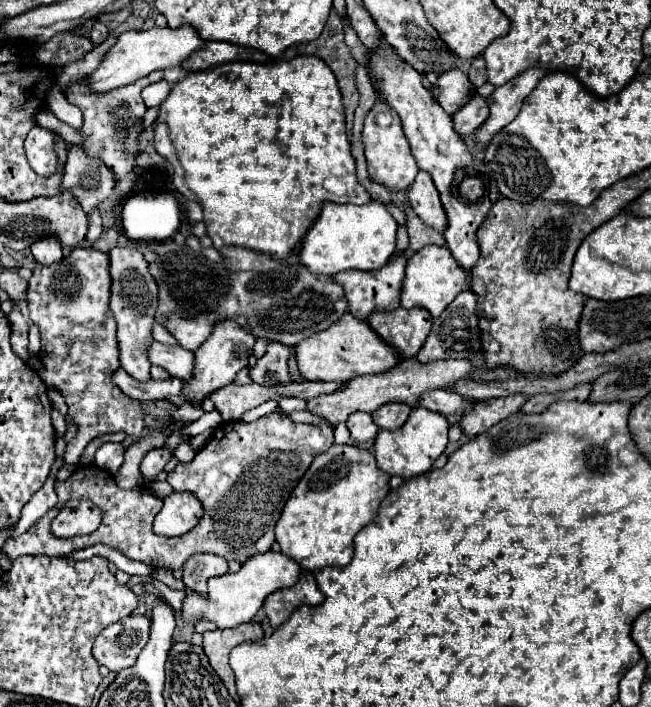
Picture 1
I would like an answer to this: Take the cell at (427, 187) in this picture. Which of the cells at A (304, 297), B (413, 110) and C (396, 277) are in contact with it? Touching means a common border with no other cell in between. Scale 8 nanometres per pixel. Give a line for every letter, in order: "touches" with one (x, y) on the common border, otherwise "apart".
A: apart
B: touches (438, 195)
C: apart

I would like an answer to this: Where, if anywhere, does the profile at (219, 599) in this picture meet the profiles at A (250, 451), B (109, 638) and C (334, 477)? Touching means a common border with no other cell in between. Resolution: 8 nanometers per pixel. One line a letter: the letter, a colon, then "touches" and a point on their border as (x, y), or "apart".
A: touches (257, 554)
B: apart
C: touches (290, 557)

